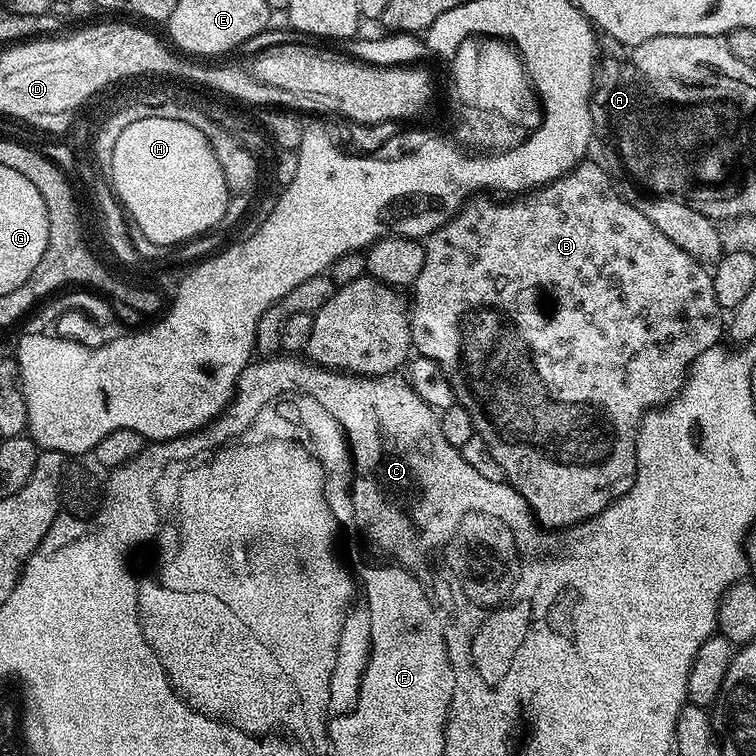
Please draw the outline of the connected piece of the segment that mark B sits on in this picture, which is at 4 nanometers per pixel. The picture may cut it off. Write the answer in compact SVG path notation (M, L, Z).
M581 162L554 182L515 198L469 199L455 216L423 241L426 263L410 296L413 349L433 359L441 368L441 374L453 390L455 403L461 404L472 416L473 433L490 446L490 454L498 458L507 483L520 491L536 523L544 530L580 524L606 510L606 506L632 489L636 477L636 435L640 433L644 415L653 408L664 407L676 397L688 379L692 363L706 350L717 347L726 332L725 317L718 298L714 298L711 271L686 254L686 250L674 246L646 214L624 200L601 163L588 163Z

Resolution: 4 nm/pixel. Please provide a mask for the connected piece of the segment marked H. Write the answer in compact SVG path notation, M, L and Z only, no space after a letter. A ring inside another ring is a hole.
M150 115L138 122L130 122L130 126L122 130L114 145L112 187L131 223L142 230L152 243L171 246L192 240L210 231L215 224L219 225L230 199L222 166L202 130L172 116L154 118Z

